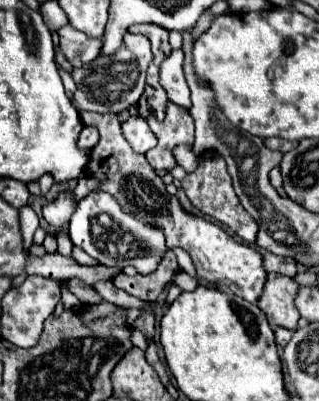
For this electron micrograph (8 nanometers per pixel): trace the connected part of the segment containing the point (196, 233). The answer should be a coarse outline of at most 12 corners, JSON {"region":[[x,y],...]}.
{"region":[[79,111],[99,131],[85,175],[123,211],[185,249],[201,279],[255,303],[259,249],[185,211],[121,133]]}

